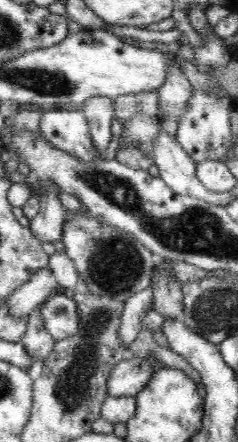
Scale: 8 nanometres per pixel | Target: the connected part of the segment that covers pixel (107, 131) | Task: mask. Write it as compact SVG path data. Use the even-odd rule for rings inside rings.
M91 97L81 109L88 121L92 140L102 160L105 160L112 140L113 103L115 101L109 97Z

